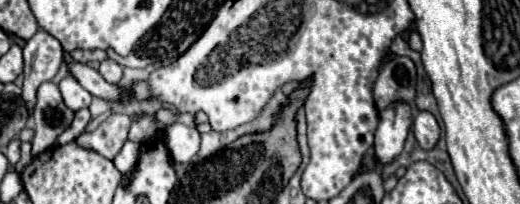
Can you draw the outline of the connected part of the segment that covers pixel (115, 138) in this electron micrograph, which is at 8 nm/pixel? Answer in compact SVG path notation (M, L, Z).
M111 114L105 122L97 126L93 132L83 132L75 142L85 150L95 150L97 154L113 160L127 140L131 120L125 114Z

